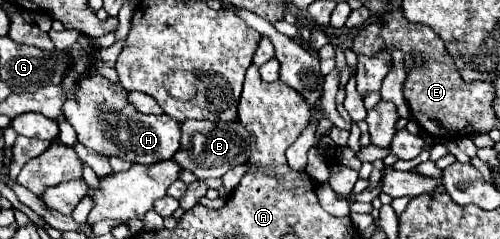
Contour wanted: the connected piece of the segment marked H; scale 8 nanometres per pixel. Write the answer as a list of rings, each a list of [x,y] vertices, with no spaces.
[[[91,74],[79,82],[73,98],[65,100],[63,116],[75,128],[77,140],[103,156],[117,156],[133,164],[155,164],[173,158],[181,140],[179,122],[167,114],[145,116],[133,110],[127,96],[129,92],[121,84],[115,84],[101,74]]]

